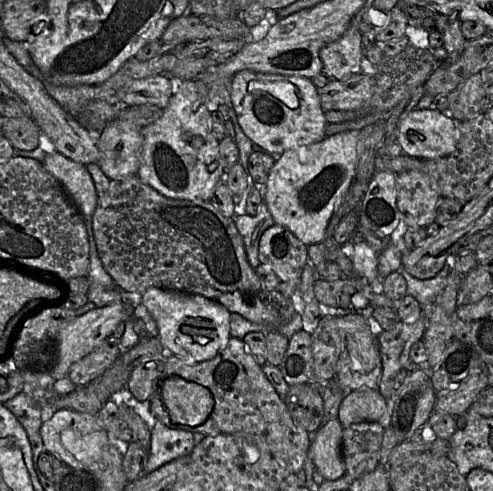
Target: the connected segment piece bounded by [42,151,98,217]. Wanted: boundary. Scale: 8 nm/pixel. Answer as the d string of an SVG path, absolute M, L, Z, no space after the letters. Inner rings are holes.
M58 151L47 153L43 166L63 186L83 217L92 217L98 194L86 166L77 163Z

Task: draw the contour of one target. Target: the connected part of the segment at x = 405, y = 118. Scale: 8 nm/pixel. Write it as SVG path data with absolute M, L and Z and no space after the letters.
M433 109L411 110L401 116L397 124L396 142L402 147L403 154L419 159L434 159L452 154L457 146L458 122L450 115Z

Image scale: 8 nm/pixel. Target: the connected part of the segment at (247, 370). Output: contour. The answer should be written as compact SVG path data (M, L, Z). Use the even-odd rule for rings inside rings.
M230 337L214 358L200 363L187 362L166 353L164 376L161 381L170 376L178 376L207 387L214 399L213 410L208 419L199 426L175 424L157 387L149 400L149 410L155 420L170 428L183 429L192 433L199 432L205 436L219 434L257 436L284 469L294 474L304 469L312 434L294 422L284 400L268 381L261 366L247 350L242 339Z

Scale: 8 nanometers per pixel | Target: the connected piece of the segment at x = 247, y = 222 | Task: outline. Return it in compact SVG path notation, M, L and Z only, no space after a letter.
M263 200L254 216L240 214L233 219L243 239L248 262L255 269L261 264L258 257L260 238L265 230L275 224L272 215Z

